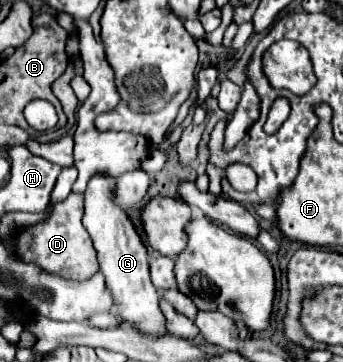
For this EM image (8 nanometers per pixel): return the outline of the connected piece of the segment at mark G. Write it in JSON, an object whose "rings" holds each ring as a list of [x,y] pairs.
{"rings":[[[94,175],[88,193],[84,193],[84,217],[82,225],[90,233],[94,241],[94,249],[98,251],[100,271],[108,281],[108,289],[116,297],[116,309],[122,317],[126,317],[134,329],[142,329],[142,333],[166,333],[164,329],[164,315],[160,311],[160,295],[158,289],[150,281],[150,265],[148,265],[148,251],[142,243],[142,237],[130,219],[130,215],[118,207],[114,201],[114,187],[116,181],[108,175]]]}

